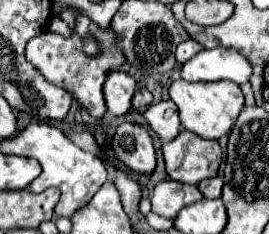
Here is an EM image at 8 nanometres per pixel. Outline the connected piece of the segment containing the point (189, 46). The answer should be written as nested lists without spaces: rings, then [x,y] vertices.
[[[185,40],[185,42],[181,42],[179,46],[177,46],[177,62],[187,62],[191,56],[195,56],[197,52],[201,52],[203,50],[203,46],[199,44],[199,42],[195,42],[195,40]]]

